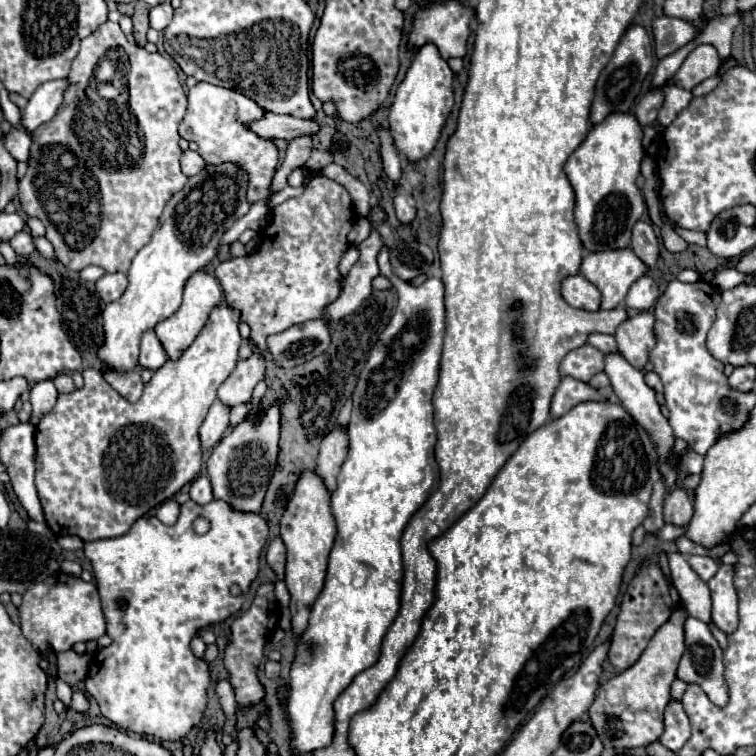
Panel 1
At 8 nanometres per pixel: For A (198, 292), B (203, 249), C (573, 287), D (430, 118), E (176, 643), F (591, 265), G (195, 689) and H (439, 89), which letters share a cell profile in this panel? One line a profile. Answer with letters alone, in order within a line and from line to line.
A
B
C
D H
E G
F

